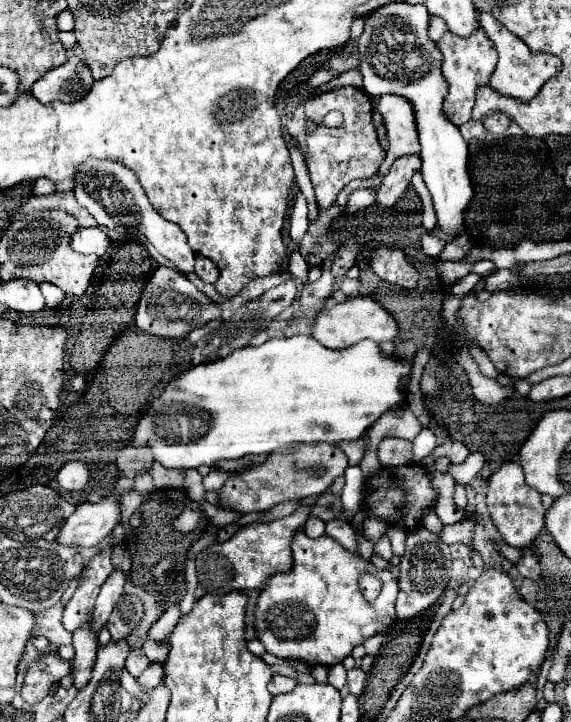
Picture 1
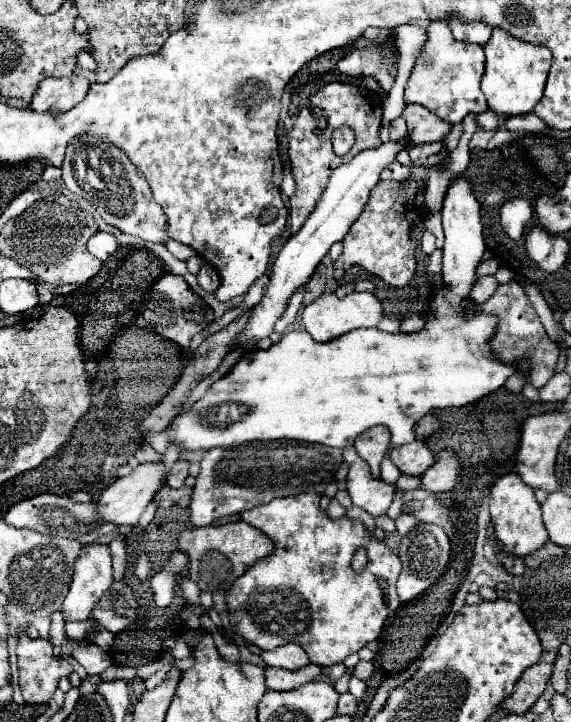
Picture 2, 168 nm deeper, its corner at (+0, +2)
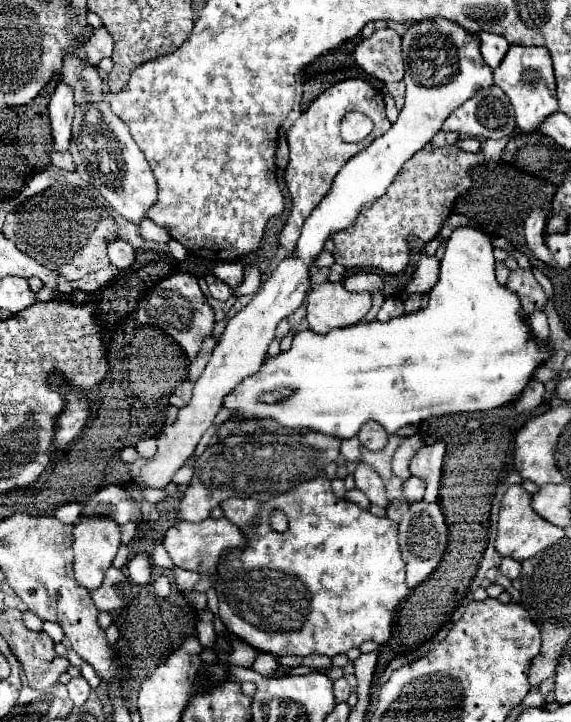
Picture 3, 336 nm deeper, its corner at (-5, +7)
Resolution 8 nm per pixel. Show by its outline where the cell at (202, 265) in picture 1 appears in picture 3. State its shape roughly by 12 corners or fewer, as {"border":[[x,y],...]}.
{"border":[[206,275],[208,291],[214,299],[232,297],[232,287],[214,275]]}

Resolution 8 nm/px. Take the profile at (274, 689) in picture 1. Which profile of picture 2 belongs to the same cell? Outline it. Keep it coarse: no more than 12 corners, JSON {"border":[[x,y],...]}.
{"border":[[265,668],[269,690],[293,690],[315,680],[321,668]]}

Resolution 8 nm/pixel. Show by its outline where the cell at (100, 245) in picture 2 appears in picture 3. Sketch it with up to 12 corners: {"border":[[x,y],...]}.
{"border":[[122,239],[108,245],[110,263],[128,269],[136,249]]}

